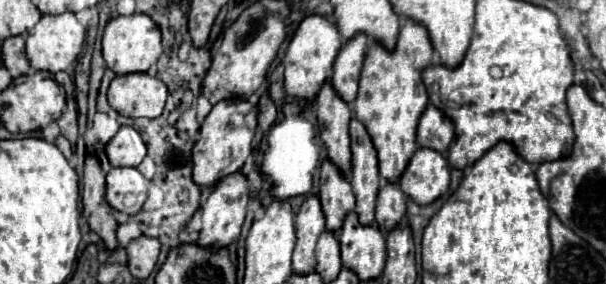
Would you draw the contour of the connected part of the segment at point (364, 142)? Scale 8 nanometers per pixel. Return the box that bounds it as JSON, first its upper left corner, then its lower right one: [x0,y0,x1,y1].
[351,118,379,224]

